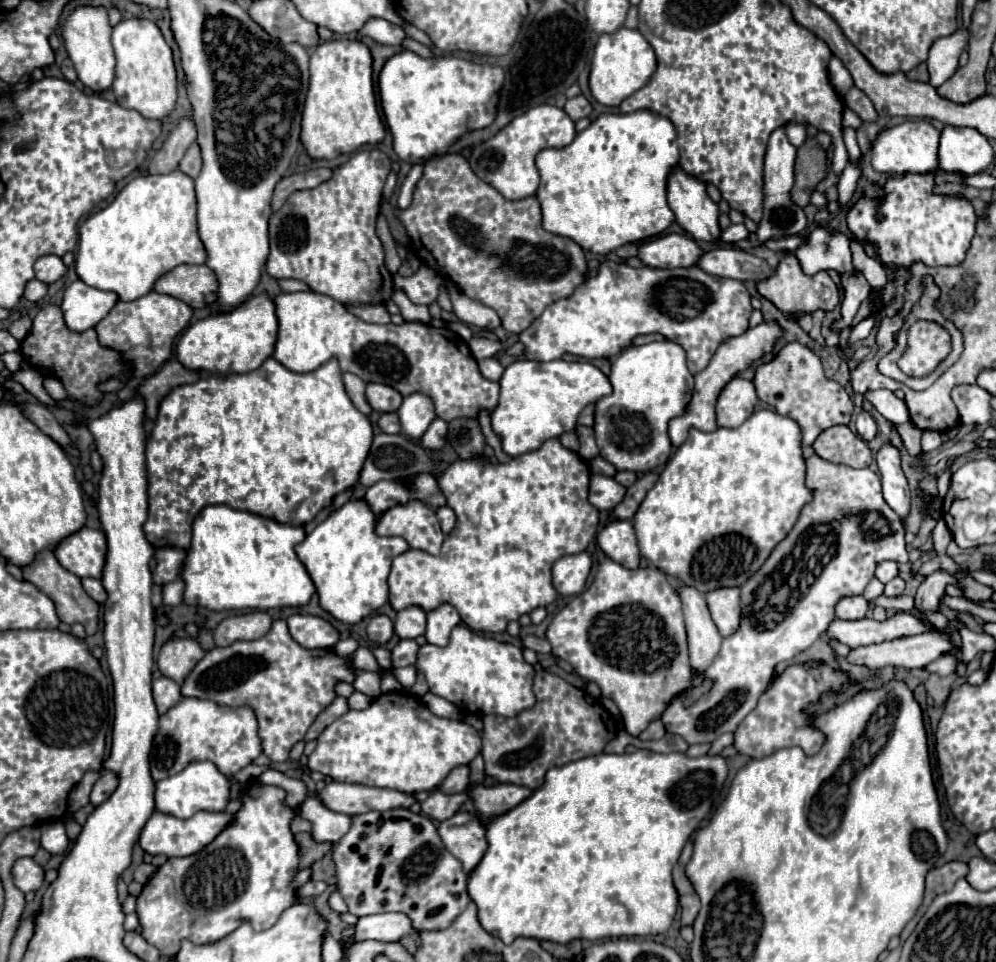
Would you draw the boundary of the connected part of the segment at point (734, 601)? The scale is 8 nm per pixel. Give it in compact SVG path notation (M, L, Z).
M717 588L707 592L705 598L721 636L731 636L741 621L740 588Z

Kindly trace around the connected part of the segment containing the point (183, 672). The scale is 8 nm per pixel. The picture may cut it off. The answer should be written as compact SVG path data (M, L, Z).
M191 638L169 640L163 644L159 652L157 666L165 678L171 678L181 686L203 656L205 656L205 650L199 646L199 642Z

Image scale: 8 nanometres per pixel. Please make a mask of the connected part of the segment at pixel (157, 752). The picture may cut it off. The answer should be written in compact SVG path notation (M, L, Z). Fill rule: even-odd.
M183 698L159 718L149 764L155 782L181 772L195 760L211 760L225 776L233 776L237 770L251 764L259 754L261 740L257 736L257 718L249 706L229 708L213 700Z

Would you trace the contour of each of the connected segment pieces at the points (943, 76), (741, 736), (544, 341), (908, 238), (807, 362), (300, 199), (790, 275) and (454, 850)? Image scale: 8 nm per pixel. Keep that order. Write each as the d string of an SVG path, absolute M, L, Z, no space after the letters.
M957 30L947 38L939 38L935 46L929 50L927 68L929 68L929 84L939 88L945 80L953 76L957 70L959 54L967 46L967 30Z
M823 664L789 666L767 686L767 690L759 698L757 708L739 724L733 746L737 748L737 752L749 758L765 758L767 754L773 754L783 746L799 746L805 754L817 754L819 746L823 746L823 734L819 734L819 730L811 730L805 708L823 692L843 690L849 682L851 680L843 672L831 670Z
M603 262L597 274L599 276L587 278L581 286L577 286L571 296L561 298L551 306L547 306L543 314L535 318L531 326L519 334L519 340L525 346L527 360L549 362L549 360L561 358L563 354L575 354L589 360L613 358L623 348L631 346L635 336L659 332L667 340L673 340L685 348L689 372L697 374L711 362L715 350L723 340L735 334L743 334L743 330L749 328L749 316L753 306L749 302L747 288L739 280L711 276L699 270L699 266L663 270L663 268L647 268L647 266L631 268L627 264L615 264L615 262Z
M905 174L903 178L893 176L887 180L885 192L887 196L883 200L861 198L859 202L855 202L855 206L847 214L847 224L849 224L849 230L855 234L855 238L859 240L865 238L869 242L879 244L881 262L897 264L903 268L907 268L909 264L917 260L925 262L927 266L955 266L963 262L965 252L971 244L971 238L975 234L975 222L977 222L971 202L967 202L965 198L957 198L957 196L933 194L931 174Z
M799 342L787 344L775 356L775 360L771 360L765 366L759 366L753 384L757 388L757 396L763 402L773 406L779 414L793 418L801 426L803 446L811 446L817 440L817 436L831 426L849 426L853 412L851 396L843 386L825 378L819 356Z
M361 150L345 164L333 170L333 176L311 190L293 192L283 208L269 218L271 254L265 264L269 276L297 278L319 294L327 294L343 304L385 304L393 294L391 274L385 268L383 246L375 234L375 220L379 214L381 190L391 172L391 160L381 150Z
M789 252L779 262L773 276L769 276L767 280L757 282L757 292L761 292L763 298L771 300L785 314L795 314L795 316L801 316L803 312L815 312L815 310L829 312L839 302L839 290L837 290L837 284L833 282L833 278L825 270L821 270L821 272L813 274L813 276L807 276L801 270L801 264L799 264L799 260L797 260L797 256L793 252Z
M457 812L439 824L439 836L445 848L461 862L465 874L473 872L487 850L485 828L479 818L469 812Z

